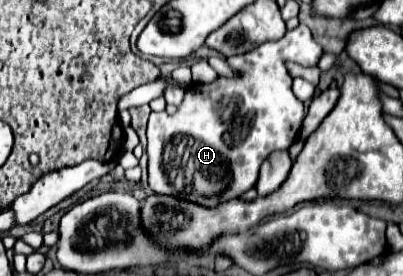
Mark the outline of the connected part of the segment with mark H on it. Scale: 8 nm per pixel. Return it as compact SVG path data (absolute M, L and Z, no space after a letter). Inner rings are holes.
M299 24L295 30L287 32L277 42L259 44L255 50L229 56L227 64L239 74L233 78L219 76L209 84L191 84L185 92L185 98L175 114L167 112L151 112L147 126L147 172L149 172L149 188L155 194L175 194L189 202L197 202L203 206L217 206L225 200L239 198L243 192L255 186L261 162L273 152L289 148L301 130L301 122L305 116L304 104L292 93L293 76L287 70L287 62L301 64L305 68L317 66L323 50L313 40L311 30L305 24ZM219 110L225 110L225 124L221 126Z

